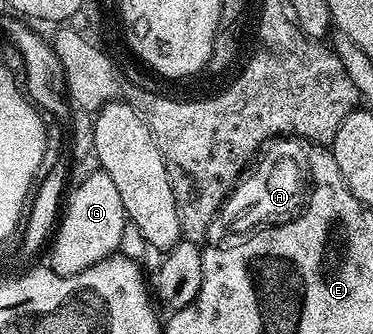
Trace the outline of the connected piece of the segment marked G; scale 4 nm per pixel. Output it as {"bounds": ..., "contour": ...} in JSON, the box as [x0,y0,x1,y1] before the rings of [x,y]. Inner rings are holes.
{"bounds":[48,171,127,277],"contour":[[[99,171],[83,179],[83,183],[72,186],[59,214],[51,237],[51,248],[48,250],[48,268],[67,277],[87,271],[87,267],[95,263],[106,261],[120,250],[117,248],[125,237],[125,225],[127,229],[123,199],[119,199],[119,191],[115,188],[111,175]]]}

